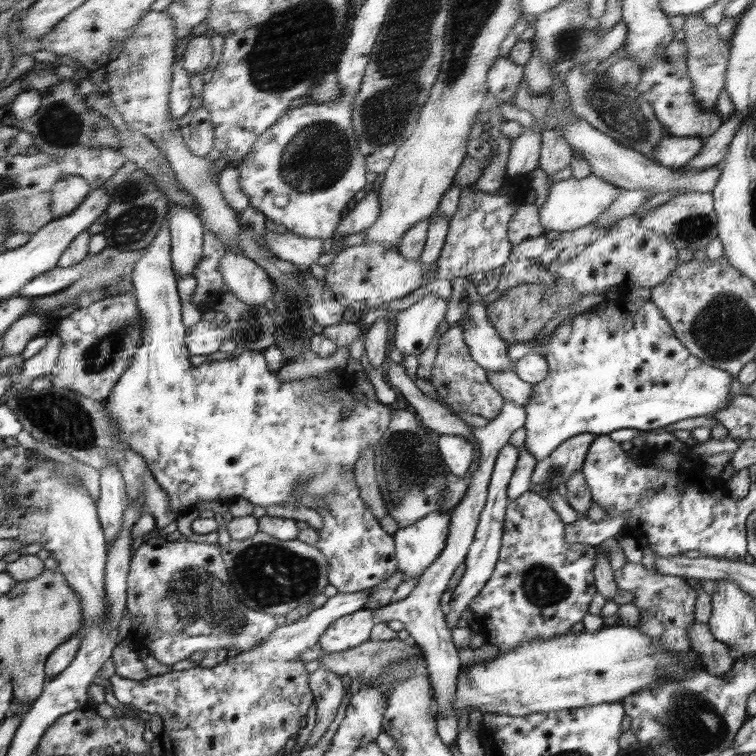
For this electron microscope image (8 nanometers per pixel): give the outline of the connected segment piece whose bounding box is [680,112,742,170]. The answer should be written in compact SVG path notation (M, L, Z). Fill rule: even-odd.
M734 112L727 122L724 121L716 133L703 142L702 151L686 167L680 170L706 170L720 166L726 155L732 138L736 135L736 129L740 127L742 118Z

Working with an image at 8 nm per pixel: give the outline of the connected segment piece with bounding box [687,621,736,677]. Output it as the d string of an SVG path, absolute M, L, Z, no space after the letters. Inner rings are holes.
M696 621L687 633L692 642L692 651L698 654L701 664L709 673L716 677L732 675L736 657L726 644L715 640L707 624Z

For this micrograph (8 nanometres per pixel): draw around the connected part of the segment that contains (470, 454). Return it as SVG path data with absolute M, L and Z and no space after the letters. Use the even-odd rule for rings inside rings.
M440 435L436 442L442 462L451 470L452 474L463 477L471 472L477 461L474 460L473 442L458 435Z

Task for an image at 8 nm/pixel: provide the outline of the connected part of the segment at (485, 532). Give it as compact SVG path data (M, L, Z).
M508 443L504 448L500 449L496 457L493 471L489 480L489 487L487 488L487 499L485 507L482 509L478 526L475 532L474 542L469 546L465 558L465 569L460 583L452 591L452 601L450 602L450 612L446 614L446 625L452 630L457 628L456 625L462 617L462 613L475 600L484 589L484 585L488 583L492 572L495 571L495 564L499 560L499 552L502 547L502 538L504 532L504 518L507 504L509 503L507 497L507 486L512 478L514 469L517 465L519 457L519 448L514 447Z

